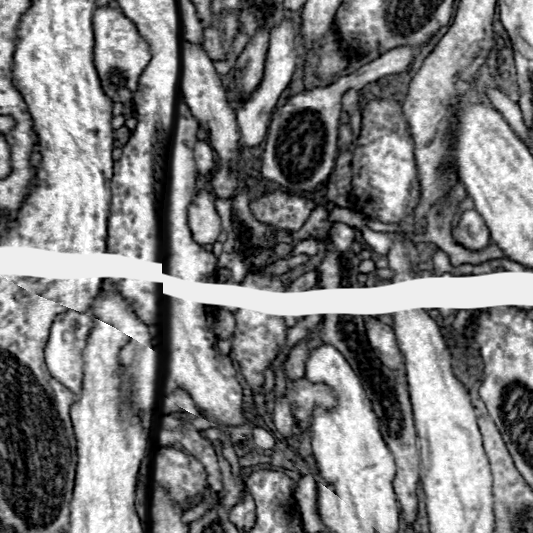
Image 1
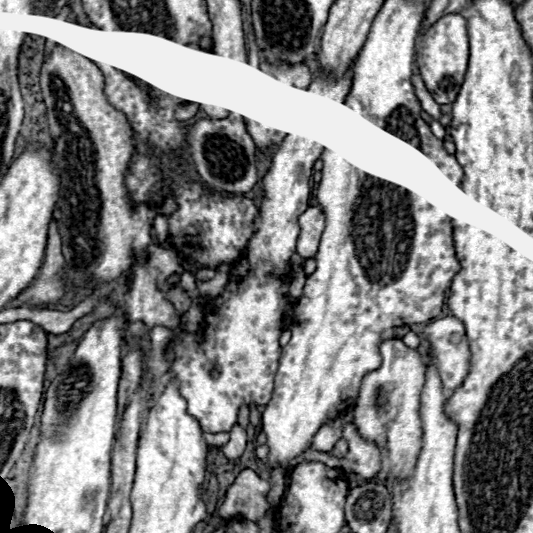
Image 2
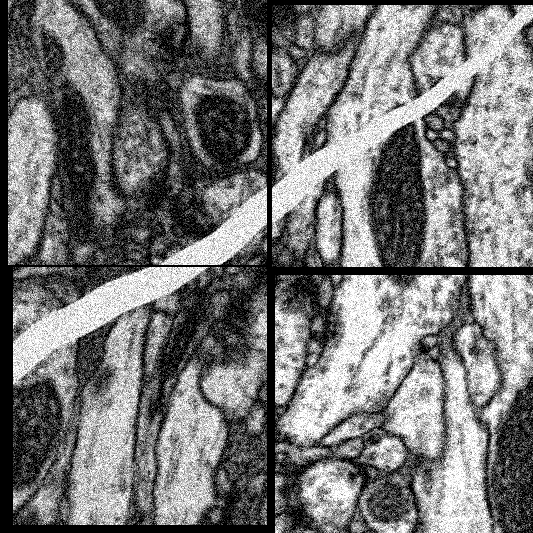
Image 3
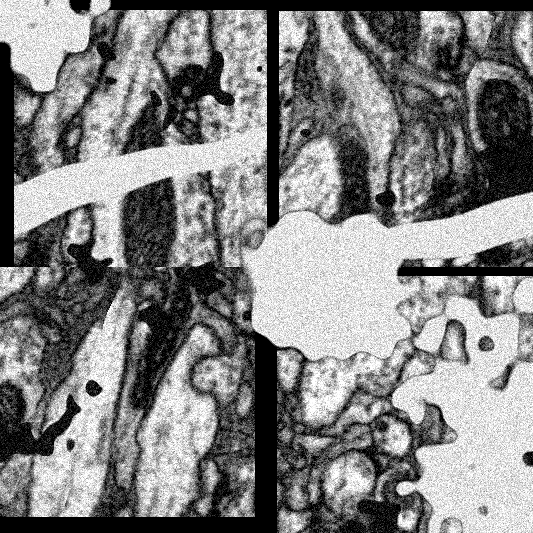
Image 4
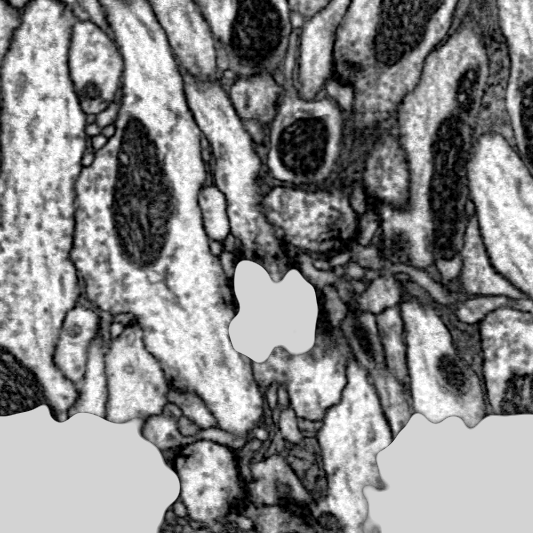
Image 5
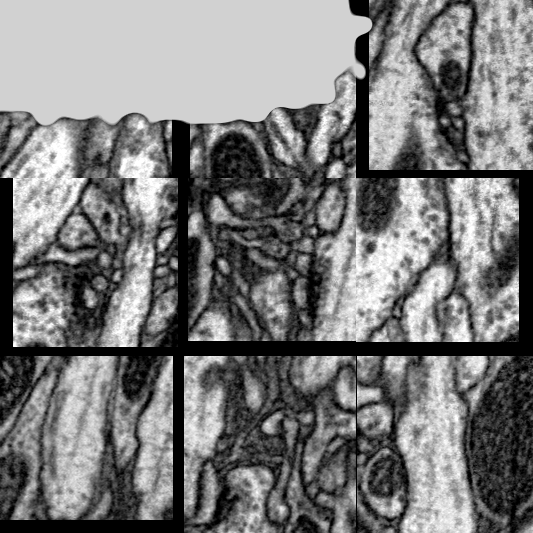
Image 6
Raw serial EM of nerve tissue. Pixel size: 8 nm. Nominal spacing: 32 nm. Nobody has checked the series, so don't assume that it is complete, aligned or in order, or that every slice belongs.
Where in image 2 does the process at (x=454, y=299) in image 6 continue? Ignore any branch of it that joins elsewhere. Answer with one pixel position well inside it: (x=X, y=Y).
(x=448, y=344)

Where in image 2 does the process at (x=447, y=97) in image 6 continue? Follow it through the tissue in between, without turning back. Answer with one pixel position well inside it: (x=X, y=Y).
(x=442, y=61)

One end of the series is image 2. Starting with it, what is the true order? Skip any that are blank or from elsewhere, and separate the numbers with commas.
2, 5, 3, 4, 1, 6

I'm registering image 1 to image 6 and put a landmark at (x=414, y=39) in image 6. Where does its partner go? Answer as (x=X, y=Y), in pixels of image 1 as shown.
(x=153, y=39)

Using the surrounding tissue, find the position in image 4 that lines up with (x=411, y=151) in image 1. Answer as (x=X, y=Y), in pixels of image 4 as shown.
(x=390, y=172)

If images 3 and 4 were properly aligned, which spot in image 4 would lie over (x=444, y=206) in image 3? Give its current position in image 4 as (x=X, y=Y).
(x=196, y=219)

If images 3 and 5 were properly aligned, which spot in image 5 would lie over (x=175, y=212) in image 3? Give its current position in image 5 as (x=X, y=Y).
(x=356, y=227)

